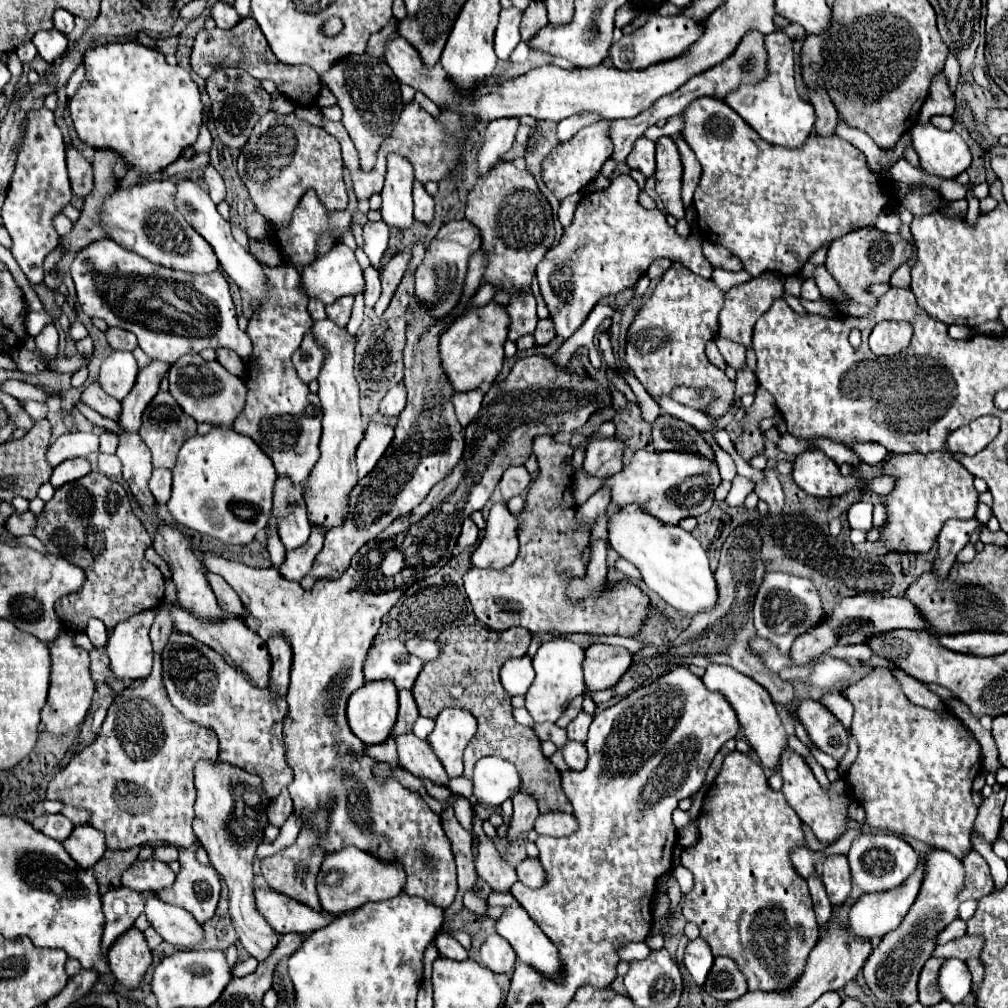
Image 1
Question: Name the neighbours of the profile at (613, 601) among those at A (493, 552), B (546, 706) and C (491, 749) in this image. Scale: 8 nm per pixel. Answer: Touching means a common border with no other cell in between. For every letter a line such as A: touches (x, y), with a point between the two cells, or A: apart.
A: touches (516, 556)
B: touches (561, 633)
C: touches (506, 631)

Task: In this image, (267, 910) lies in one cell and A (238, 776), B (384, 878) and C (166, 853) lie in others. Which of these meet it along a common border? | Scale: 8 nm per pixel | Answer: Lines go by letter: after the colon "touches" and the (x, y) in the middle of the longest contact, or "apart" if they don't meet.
A: touches (263, 915)
B: touches (327, 913)
C: apart

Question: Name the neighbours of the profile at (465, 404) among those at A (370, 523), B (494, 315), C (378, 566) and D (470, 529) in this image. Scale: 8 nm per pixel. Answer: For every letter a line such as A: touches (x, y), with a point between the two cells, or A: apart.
A: touches (455, 411)
B: touches (470, 390)
C: touches (480, 409)
D: apart

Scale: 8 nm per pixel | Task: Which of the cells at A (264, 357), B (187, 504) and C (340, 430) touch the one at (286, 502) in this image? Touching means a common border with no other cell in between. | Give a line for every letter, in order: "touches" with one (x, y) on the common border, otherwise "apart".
A: touches (289, 481)
B: touches (273, 497)
C: touches (305, 506)

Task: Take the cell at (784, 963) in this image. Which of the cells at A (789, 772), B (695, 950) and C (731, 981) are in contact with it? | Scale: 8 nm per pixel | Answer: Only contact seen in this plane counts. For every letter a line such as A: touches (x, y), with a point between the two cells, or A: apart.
A: touches (790, 806)
B: touches (708, 945)
C: touches (738, 967)

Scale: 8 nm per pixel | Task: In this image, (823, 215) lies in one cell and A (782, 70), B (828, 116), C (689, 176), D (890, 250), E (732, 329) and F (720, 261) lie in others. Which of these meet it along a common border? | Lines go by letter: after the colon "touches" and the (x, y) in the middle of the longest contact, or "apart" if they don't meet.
A: touches (758, 134)
B: touches (824, 136)
C: touches (698, 161)
D: touches (849, 231)
E: touches (770, 271)
F: touches (726, 249)

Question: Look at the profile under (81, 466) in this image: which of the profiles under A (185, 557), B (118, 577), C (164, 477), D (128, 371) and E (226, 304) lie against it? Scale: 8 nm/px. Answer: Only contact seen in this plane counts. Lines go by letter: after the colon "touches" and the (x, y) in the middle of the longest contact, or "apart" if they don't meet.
A: apart
B: touches (73, 479)
C: apart
D: apart
E: apart

